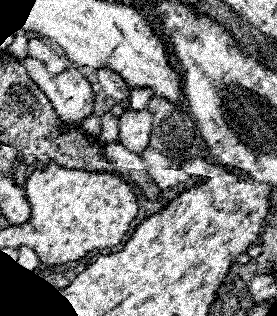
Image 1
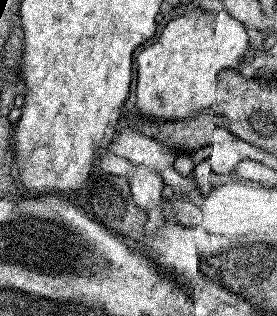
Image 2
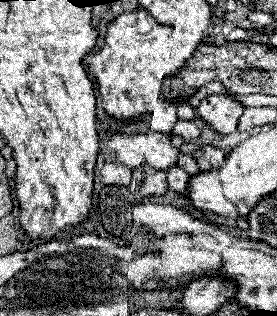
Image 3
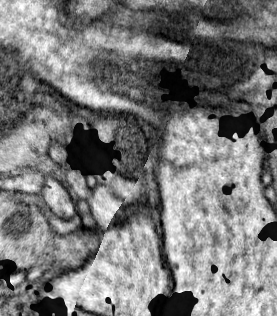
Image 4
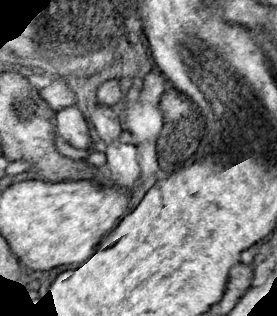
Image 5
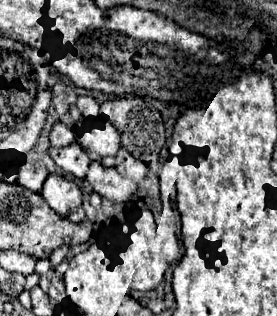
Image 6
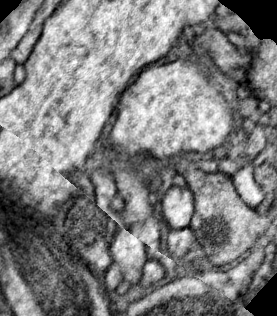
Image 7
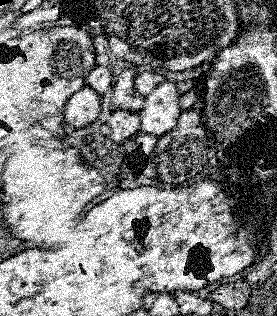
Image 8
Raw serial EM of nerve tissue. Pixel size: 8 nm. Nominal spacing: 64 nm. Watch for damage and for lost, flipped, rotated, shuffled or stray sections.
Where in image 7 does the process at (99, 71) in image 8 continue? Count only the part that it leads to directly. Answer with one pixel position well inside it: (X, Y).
(180, 242)

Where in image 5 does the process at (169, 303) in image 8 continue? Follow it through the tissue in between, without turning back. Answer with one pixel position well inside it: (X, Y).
(266, 269)

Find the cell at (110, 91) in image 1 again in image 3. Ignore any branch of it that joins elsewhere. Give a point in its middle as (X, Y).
(206, 157)

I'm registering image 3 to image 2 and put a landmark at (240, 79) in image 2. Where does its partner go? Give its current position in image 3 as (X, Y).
(217, 45)

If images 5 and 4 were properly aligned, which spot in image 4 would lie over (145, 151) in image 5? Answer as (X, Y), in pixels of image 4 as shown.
(111, 181)

